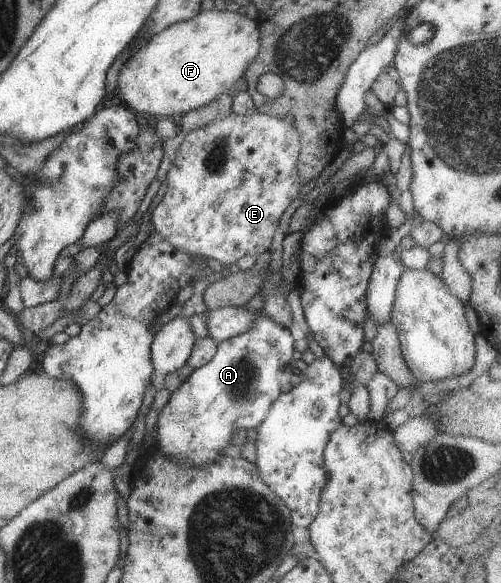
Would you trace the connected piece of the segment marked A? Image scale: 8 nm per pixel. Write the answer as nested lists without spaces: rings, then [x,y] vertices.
[[[256,315],[254,323],[250,325],[250,329],[246,329],[244,333],[231,337],[230,339],[224,340],[217,345],[217,351],[214,357],[199,368],[196,368],[190,377],[187,377],[186,381],[182,382],[182,385],[175,389],[171,393],[171,397],[164,407],[159,411],[159,416],[157,419],[157,443],[158,449],[163,451],[166,457],[175,459],[180,464],[185,464],[186,466],[203,466],[213,462],[215,458],[220,457],[223,454],[223,449],[231,443],[233,440],[233,435],[239,429],[257,429],[257,427],[264,421],[267,413],[270,411],[272,403],[278,399],[282,394],[282,389],[280,388],[281,381],[285,380],[289,375],[291,375],[291,366],[293,363],[293,353],[294,353],[294,339],[292,337],[291,331],[288,327],[282,327],[282,323],[278,321],[272,321],[272,317],[264,315]]]

